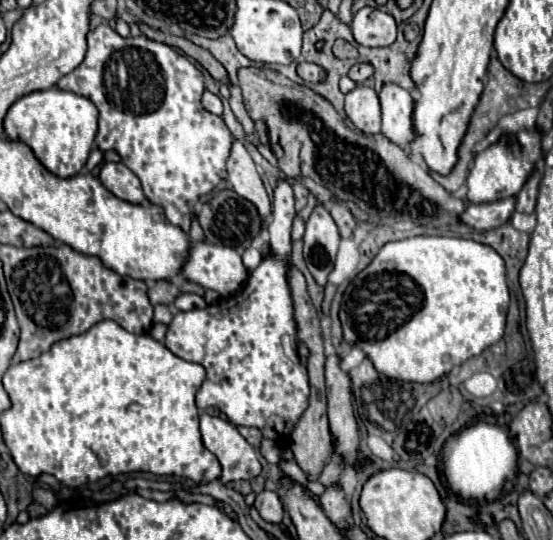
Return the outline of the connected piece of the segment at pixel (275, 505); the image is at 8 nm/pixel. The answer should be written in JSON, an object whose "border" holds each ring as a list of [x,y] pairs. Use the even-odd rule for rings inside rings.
{"border":[[[262,491],[262,493],[256,497],[254,507],[260,511],[262,519],[268,521],[268,523],[280,523],[282,517],[284,517],[282,501],[280,501],[278,493],[274,493],[274,491]]]}

